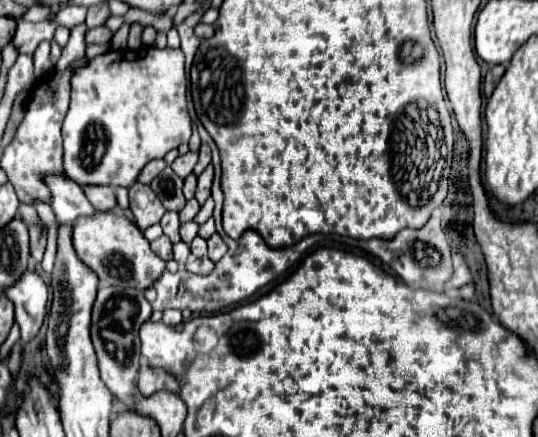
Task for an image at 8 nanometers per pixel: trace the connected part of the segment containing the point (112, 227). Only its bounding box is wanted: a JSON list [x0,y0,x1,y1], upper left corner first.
[72,210,166,290]

